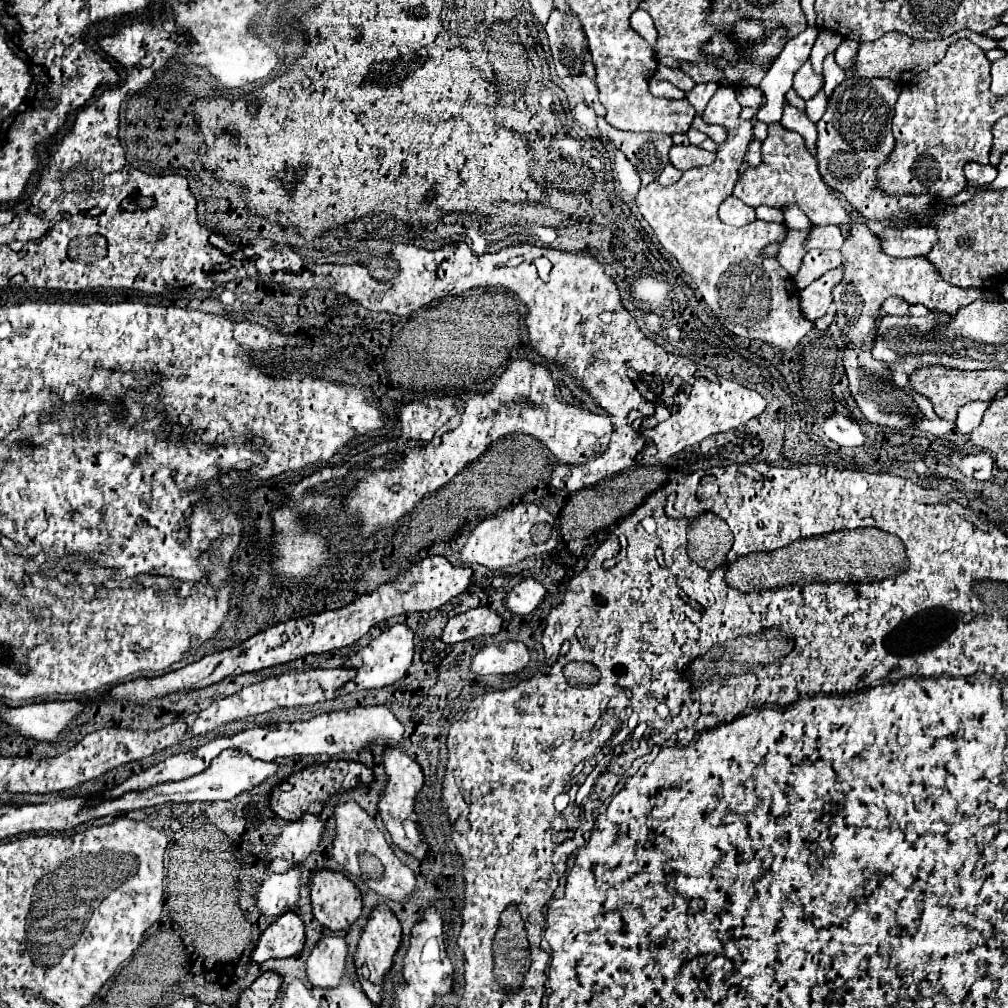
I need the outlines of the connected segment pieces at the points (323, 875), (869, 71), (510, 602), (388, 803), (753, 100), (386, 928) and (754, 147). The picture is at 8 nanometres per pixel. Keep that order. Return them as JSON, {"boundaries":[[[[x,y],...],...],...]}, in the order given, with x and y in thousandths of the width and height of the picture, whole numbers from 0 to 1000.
{"boundaries":[[[[315,864],[308,876],[312,910],[327,924],[341,924],[359,908],[359,886],[335,864]]],[[[958,29],[958,33],[950,31],[948,35],[944,35],[940,39],[931,39],[931,41],[907,41],[905,37],[901,37],[897,33],[881,33],[881,35],[873,37],[871,41],[853,43],[849,63],[847,63],[847,66],[843,66],[843,74],[849,74],[849,76],[879,76],[879,78],[889,78],[889,82],[901,82],[901,78],[905,78],[913,70],[925,66],[927,63],[931,63],[938,55],[938,47],[942,47],[946,41],[950,41],[954,37],[962,39],[964,43],[974,47],[976,51],[986,49],[992,43],[992,39],[984,39],[980,35],[972,35],[972,33],[966,33],[966,31],[960,31],[960,29]]],[[[520,574],[516,580],[512,580],[502,590],[502,600],[506,606],[510,606],[514,610],[524,610],[540,596],[542,590],[544,590],[544,586],[536,576]]],[[[385,743],[381,749],[381,759],[383,759],[383,767],[385,767],[385,781],[381,785],[381,791],[375,797],[375,807],[385,822],[385,826],[389,828],[389,834],[403,846],[411,848],[417,854],[423,854],[427,850],[427,840],[425,838],[409,838],[409,834],[403,830],[401,824],[401,811],[415,811],[415,807],[411,805],[415,787],[421,781],[421,769],[419,769],[419,761],[405,751],[399,743]]],[[[738,86],[732,90],[732,100],[736,106],[754,107],[759,95],[753,86]]],[[[377,898],[371,902],[371,906],[367,908],[367,914],[365,918],[361,920],[361,926],[357,928],[357,934],[355,934],[355,943],[351,947],[353,951],[353,965],[355,965],[355,971],[359,975],[359,981],[361,985],[365,987],[365,991],[377,999],[379,997],[379,983],[381,983],[381,969],[387,965],[389,961],[389,953],[391,953],[391,947],[395,945],[399,938],[399,920],[397,920],[397,914],[391,910],[391,906],[383,900],[383,898]]],[[[746,140],[744,142],[744,146],[742,146],[742,152],[740,152],[740,162],[744,164],[744,166],[750,166],[750,164],[754,164],[754,140]]]]}

